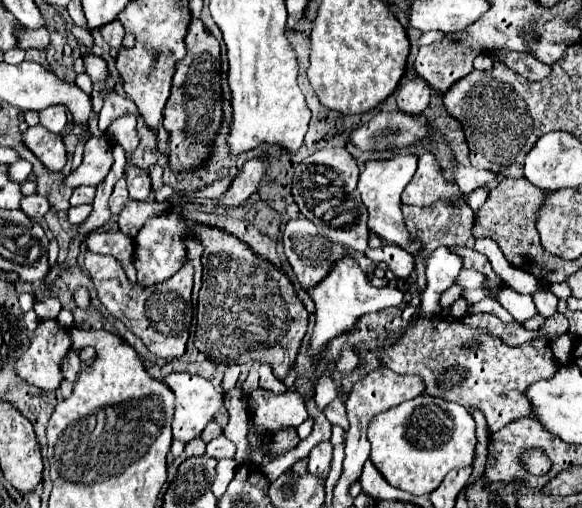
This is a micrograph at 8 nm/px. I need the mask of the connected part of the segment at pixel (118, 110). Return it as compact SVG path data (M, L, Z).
M111 74L107 77L107 86L110 89L110 94L104 99L105 102L98 116L98 126L103 132L106 132L114 120L126 113L131 113L136 117L140 117L138 109L133 101L113 91L115 82Z

